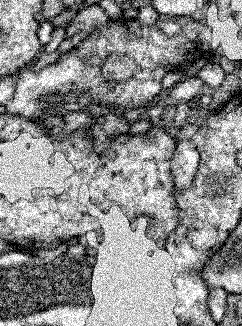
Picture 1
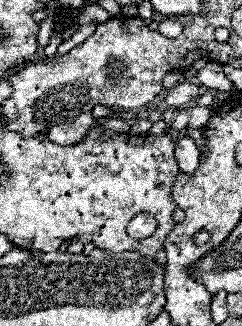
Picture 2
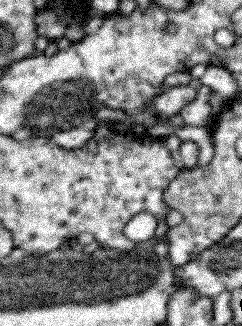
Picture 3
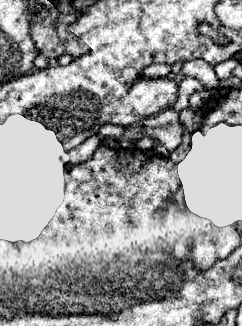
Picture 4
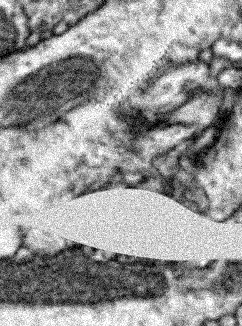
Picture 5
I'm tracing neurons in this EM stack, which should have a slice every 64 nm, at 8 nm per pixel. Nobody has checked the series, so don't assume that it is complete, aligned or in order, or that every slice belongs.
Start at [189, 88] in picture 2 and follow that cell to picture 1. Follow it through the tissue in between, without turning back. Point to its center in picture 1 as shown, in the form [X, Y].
[190, 89]

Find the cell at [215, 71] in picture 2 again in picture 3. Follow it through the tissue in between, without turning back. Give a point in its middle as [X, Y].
[219, 79]

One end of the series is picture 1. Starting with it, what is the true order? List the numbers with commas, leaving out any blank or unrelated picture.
1, 2, 3, 4, 5

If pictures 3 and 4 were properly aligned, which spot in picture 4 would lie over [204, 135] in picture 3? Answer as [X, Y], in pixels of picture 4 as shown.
[183, 125]

